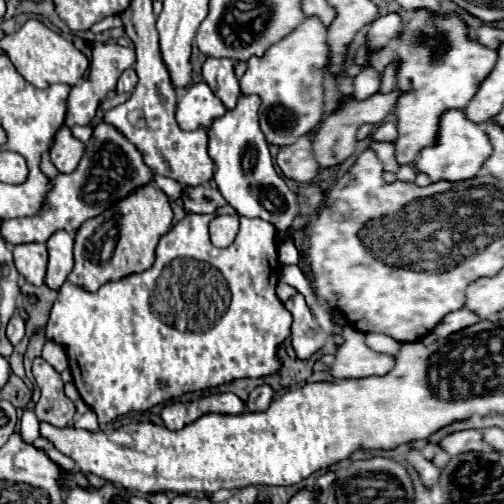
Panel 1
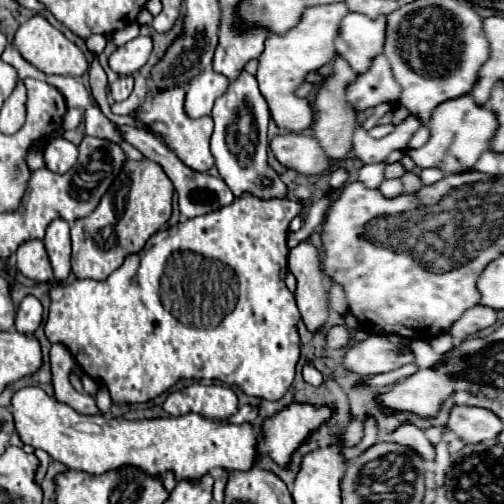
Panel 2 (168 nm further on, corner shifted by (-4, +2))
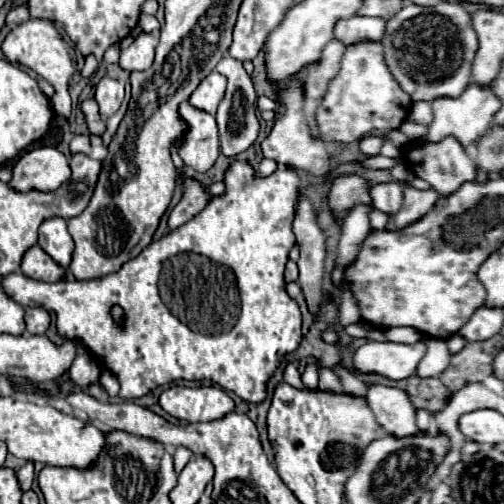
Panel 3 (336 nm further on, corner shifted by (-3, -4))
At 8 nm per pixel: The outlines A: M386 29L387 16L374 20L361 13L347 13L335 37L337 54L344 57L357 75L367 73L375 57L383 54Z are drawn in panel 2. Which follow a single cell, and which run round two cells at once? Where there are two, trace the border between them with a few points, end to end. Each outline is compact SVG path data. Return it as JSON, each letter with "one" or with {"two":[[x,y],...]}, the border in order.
{"A":"one"}

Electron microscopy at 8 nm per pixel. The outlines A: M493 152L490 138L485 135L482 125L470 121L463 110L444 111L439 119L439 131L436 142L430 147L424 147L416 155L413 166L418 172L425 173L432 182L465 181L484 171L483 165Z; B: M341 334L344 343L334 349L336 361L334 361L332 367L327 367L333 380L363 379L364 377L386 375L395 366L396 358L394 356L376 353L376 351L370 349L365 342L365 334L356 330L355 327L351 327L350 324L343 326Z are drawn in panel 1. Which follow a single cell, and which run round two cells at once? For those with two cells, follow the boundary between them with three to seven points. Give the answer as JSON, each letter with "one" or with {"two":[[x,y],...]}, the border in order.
{"A":"one","B":"one"}

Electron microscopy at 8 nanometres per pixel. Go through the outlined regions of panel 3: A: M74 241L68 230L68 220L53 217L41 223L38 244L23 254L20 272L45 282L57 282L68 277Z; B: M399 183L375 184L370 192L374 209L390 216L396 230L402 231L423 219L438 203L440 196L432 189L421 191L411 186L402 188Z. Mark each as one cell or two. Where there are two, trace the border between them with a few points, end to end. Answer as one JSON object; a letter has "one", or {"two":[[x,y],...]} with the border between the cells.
{"A":{"two":[[38,243],[52,257],[66,269]]},"B":{"two":[[404,188],[400,209],[391,217]]}}

